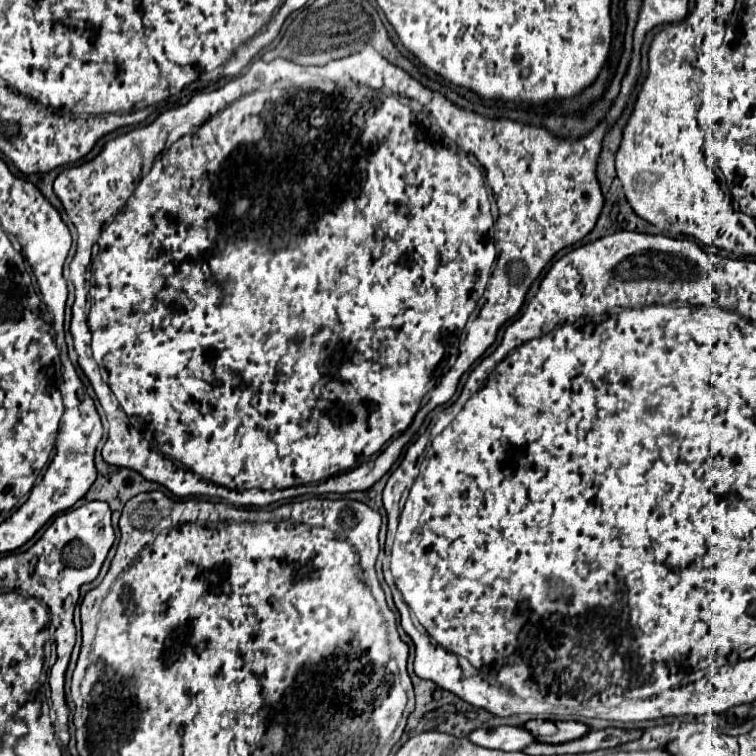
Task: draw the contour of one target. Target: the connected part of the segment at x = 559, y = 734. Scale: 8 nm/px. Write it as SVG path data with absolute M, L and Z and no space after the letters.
M558 721L556 723L556 733L554 735L550 735L550 737L538 737L536 733L532 733L534 735L534 739L536 741L540 741L540 743L566 743L566 741L574 741L574 739L580 739L582 735L586 735L590 729L586 727L586 725L582 725L582 723L576 723L576 721Z

